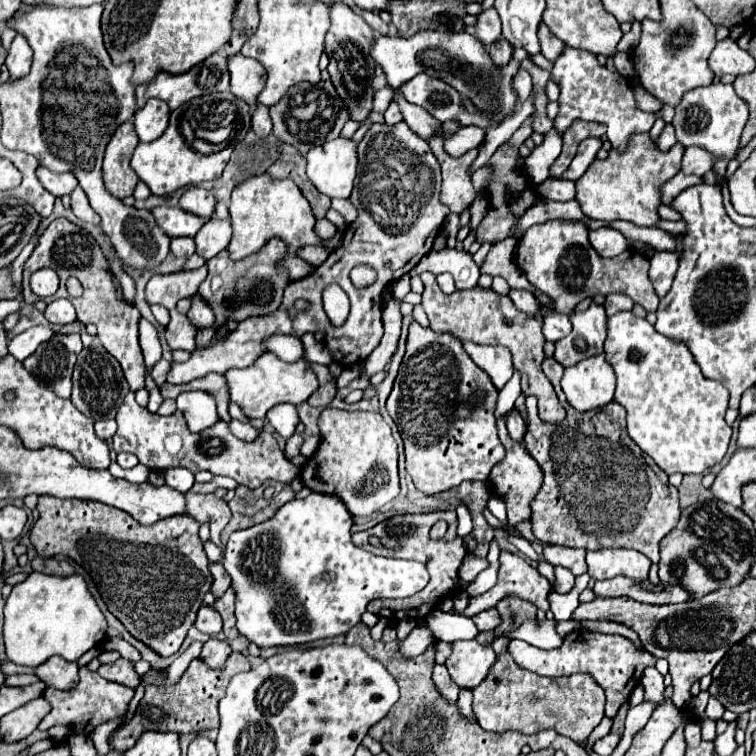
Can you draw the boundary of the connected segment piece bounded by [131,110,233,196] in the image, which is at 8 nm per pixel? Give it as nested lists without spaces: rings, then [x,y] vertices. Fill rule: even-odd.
[[[175,110],[171,114],[171,120],[169,120],[169,126],[167,130],[163,132],[161,138],[153,140],[153,142],[139,142],[137,148],[135,148],[135,154],[133,154],[133,160],[131,160],[131,168],[137,172],[137,176],[151,188],[153,194],[157,196],[165,196],[165,194],[171,194],[175,192],[177,188],[183,188],[183,186],[189,186],[189,184],[199,184],[199,182],[205,182],[205,180],[215,180],[219,178],[219,174],[223,172],[225,164],[229,162],[229,154],[233,152],[233,144],[225,146],[223,150],[215,152],[215,154],[199,154],[195,150],[189,148],[187,140],[183,138],[181,130],[179,130],[179,116],[183,112],[181,110]]]

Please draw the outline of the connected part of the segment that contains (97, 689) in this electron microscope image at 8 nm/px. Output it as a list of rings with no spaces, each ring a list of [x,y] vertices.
[[[87,666],[79,668],[79,684],[73,690],[57,690],[57,688],[47,688],[43,698],[47,698],[47,702],[51,704],[51,712],[47,714],[47,718],[43,718],[43,722],[49,724],[65,724],[71,726],[75,734],[81,736],[89,736],[97,726],[101,726],[103,722],[121,718],[127,708],[129,702],[135,696],[133,688],[127,688],[123,684],[115,684],[115,682],[107,682],[105,678],[101,678],[97,672],[91,672]]]

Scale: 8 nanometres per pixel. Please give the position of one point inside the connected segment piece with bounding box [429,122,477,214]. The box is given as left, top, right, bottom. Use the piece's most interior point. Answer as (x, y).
(457, 193)

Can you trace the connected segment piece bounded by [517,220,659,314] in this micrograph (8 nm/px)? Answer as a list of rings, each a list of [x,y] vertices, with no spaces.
[[[547,220],[531,226],[517,244],[517,266],[523,270],[527,280],[543,294],[553,298],[555,310],[571,314],[577,302],[593,298],[595,294],[627,294],[635,304],[655,312],[659,296],[651,286],[647,266],[649,258],[637,250],[627,250],[619,258],[601,258],[589,242],[589,228],[575,220]]]

